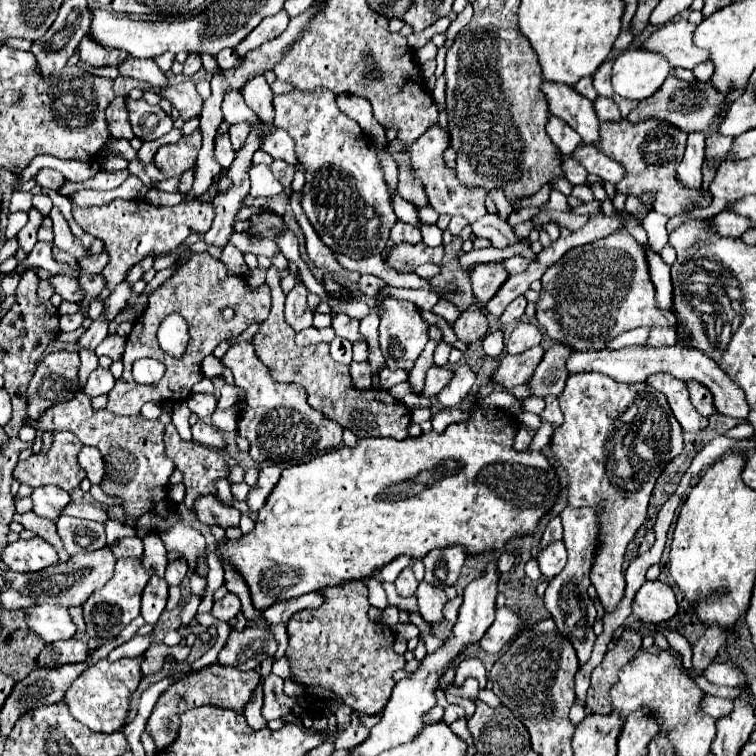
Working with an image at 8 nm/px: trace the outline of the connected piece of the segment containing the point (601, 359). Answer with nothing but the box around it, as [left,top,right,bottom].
[568,345,750,419]

